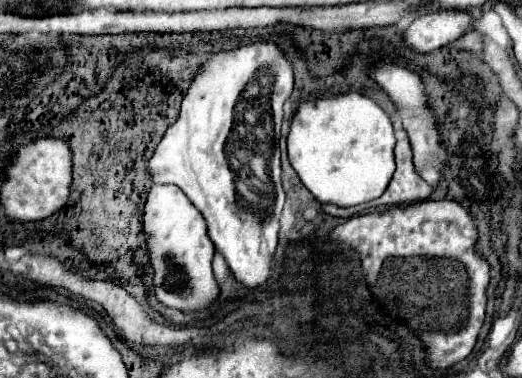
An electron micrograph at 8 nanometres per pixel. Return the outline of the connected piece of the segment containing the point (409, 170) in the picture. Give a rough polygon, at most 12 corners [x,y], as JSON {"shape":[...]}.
{"shape":[[397,139],[397,169],[385,193],[359,207],[325,205],[333,217],[429,199],[433,189],[413,171],[411,145]]}

